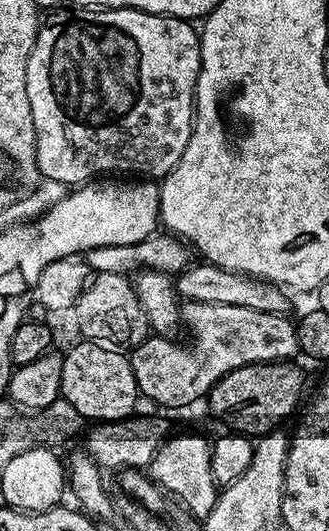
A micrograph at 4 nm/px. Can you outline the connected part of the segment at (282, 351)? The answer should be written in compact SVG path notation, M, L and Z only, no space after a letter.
M182 301L181 312L184 317L195 320L195 356L187 348L175 344L174 339L166 336L148 335L146 341L130 349L129 359L133 378L139 387L140 397L145 401L152 400L163 408L187 408L204 399L215 383L226 372L237 370L241 366L250 364L272 364L275 360L290 361L300 355L296 325L286 315L278 312L262 312L241 306L225 306L213 302Z

